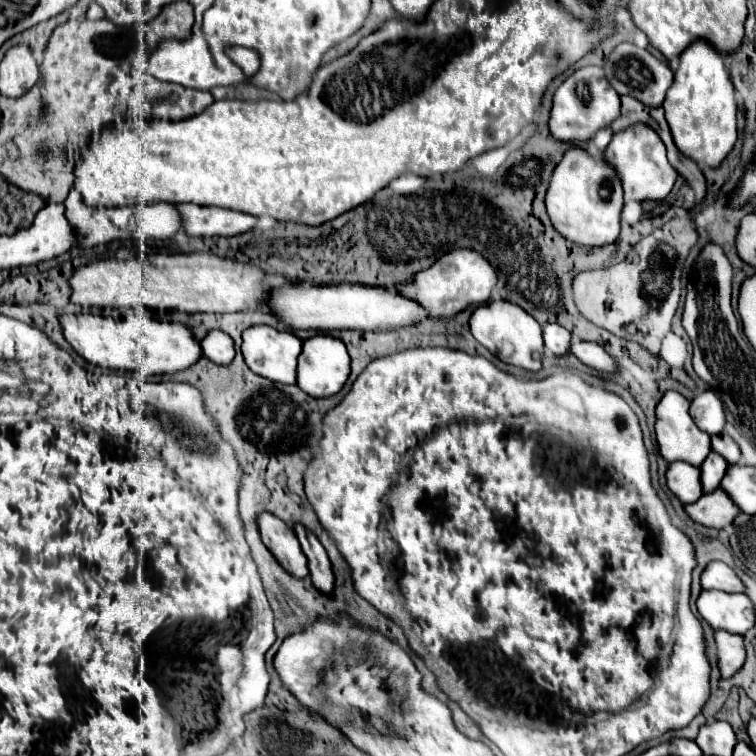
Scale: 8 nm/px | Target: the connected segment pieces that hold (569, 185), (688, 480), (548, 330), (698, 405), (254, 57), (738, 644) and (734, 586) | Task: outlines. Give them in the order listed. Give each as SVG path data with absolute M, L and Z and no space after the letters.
M570 147L556 165L546 193L546 209L552 225L580 245L608 245L620 235L620 213L624 207L622 181L604 157L594 159L586 149Z
M672 463L666 471L666 485L682 503L694 503L702 495L700 469L688 463Z
M546 325L544 327L544 345L554 353L554 355L566 355L570 351L572 335L560 327L560 325Z
M714 391L698 393L690 405L692 419L708 435L720 435L726 425L726 413L720 397Z
M228 47L226 55L244 71L244 73L256 73L258 69L258 53L244 47Z
M714 631L714 641L718 647L718 671L722 679L732 677L740 663L744 663L744 643L740 635L728 631Z
M712 561L706 565L706 569L700 575L700 583L702 583L702 589L720 589L726 593L744 591L744 585L736 577L736 573L726 563L720 563L720 561Z

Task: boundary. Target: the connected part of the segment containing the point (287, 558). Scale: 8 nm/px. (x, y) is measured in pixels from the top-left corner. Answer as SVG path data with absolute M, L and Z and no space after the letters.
M270 511L258 513L256 523L264 545L284 565L284 569L288 569L294 577L306 577L308 575L306 555L302 553L294 531Z

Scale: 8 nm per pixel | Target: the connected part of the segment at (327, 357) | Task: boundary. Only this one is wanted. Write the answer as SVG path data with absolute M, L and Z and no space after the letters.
M316 335L304 341L302 353L298 357L298 379L296 379L296 385L304 393L312 397L336 395L344 387L348 375L350 375L350 357L346 345L340 339L330 335Z

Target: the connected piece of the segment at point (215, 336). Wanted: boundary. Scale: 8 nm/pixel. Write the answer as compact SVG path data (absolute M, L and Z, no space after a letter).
M220 329L210 331L210 333L200 341L200 345L202 345L204 355L206 355L210 361L218 363L218 365L230 365L232 359L234 359L234 355L236 355L236 353L234 353L234 341L232 341L224 331L220 331Z

